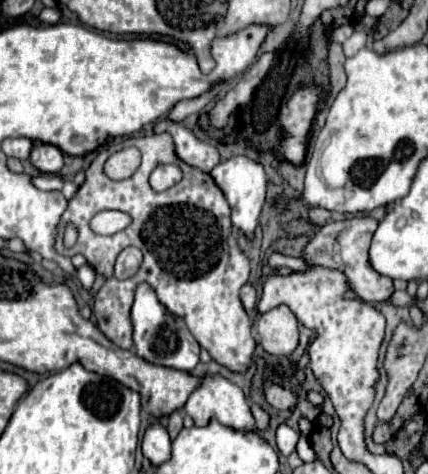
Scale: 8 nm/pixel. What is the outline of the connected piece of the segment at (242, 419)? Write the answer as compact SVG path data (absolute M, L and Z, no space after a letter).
M205 373L197 385L197 389L191 393L191 397L187 399L185 403L185 413L195 421L195 425L207 425L211 417L215 417L219 423L223 425L229 425L233 429L241 429L241 431L247 431L247 429L255 429L255 419L249 411L249 403L243 395L243 391L231 383L229 379L217 375L217 373Z

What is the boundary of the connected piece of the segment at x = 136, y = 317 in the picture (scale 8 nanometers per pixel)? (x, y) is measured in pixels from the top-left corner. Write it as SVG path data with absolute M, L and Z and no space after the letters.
M139 283L135 289L135 301L131 307L131 323L133 323L133 347L135 353L153 363L179 371L191 371L199 363L199 343L189 333L185 321L173 313L169 313L157 299L155 289L147 283Z

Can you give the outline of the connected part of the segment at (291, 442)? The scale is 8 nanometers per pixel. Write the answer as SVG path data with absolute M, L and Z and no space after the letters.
M279 425L277 427L277 447L283 455L289 455L295 451L295 445L299 441L299 433L295 429L291 429L289 425Z

